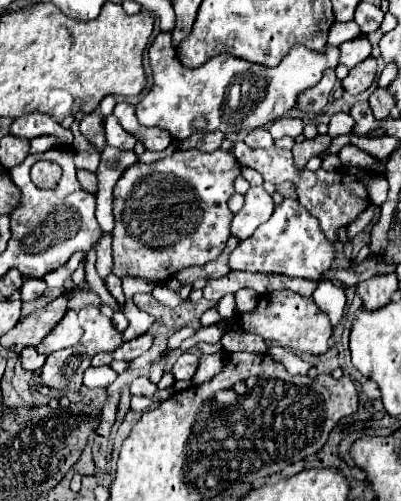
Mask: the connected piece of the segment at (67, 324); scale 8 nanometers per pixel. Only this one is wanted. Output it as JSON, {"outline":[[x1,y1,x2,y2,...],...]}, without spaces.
{"outline":[[68,311,64,319,50,331,50,335,36,347,38,353,50,355,54,351,74,347,82,337,82,327,78,325,78,317,74,311]]}

